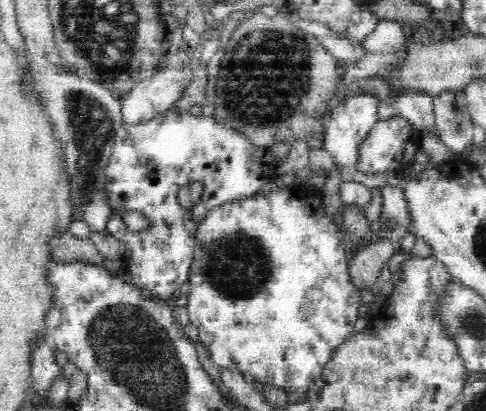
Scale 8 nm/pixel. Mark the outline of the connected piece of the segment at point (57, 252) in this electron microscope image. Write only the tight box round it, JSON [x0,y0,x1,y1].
[52,232,105,266]

